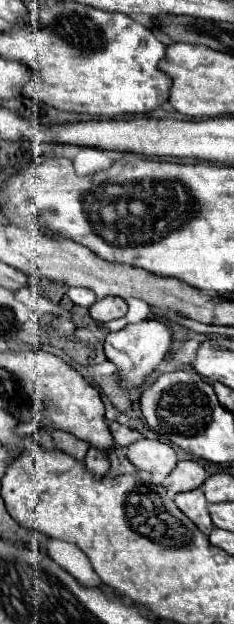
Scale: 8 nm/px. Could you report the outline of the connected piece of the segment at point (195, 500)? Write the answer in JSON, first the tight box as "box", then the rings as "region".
{"box":[174,489,214,535],"region":[[[196,489],[196,491],[186,491],[186,493],[178,493],[174,497],[178,509],[194,521],[194,525],[204,533],[204,535],[210,535],[214,525],[212,525],[212,519],[208,515],[208,503],[204,499],[204,493],[202,489]]]}

